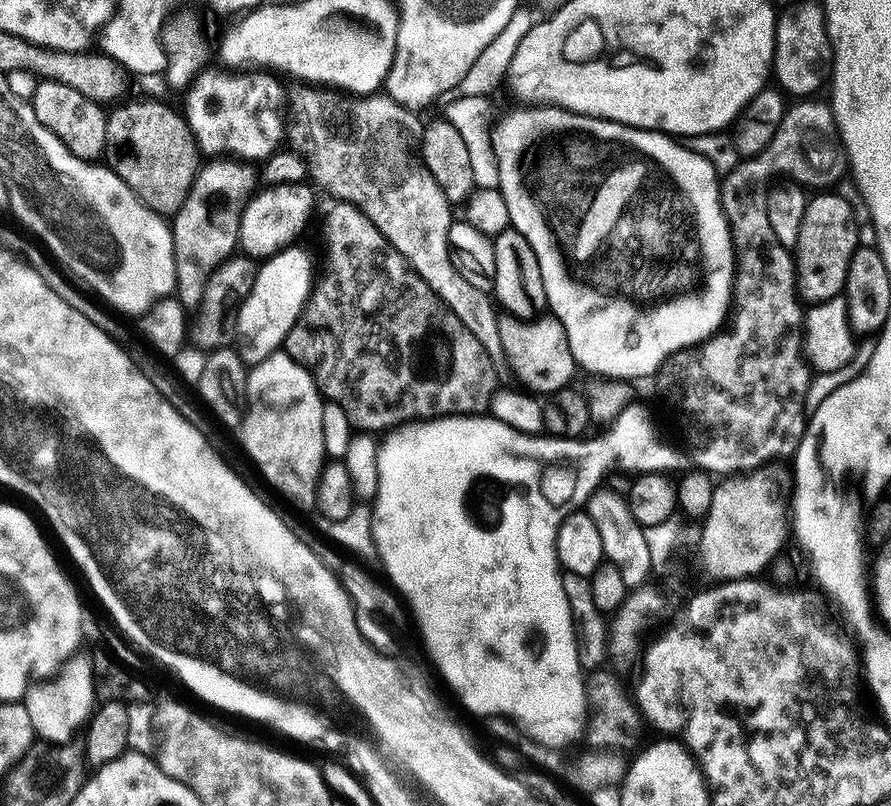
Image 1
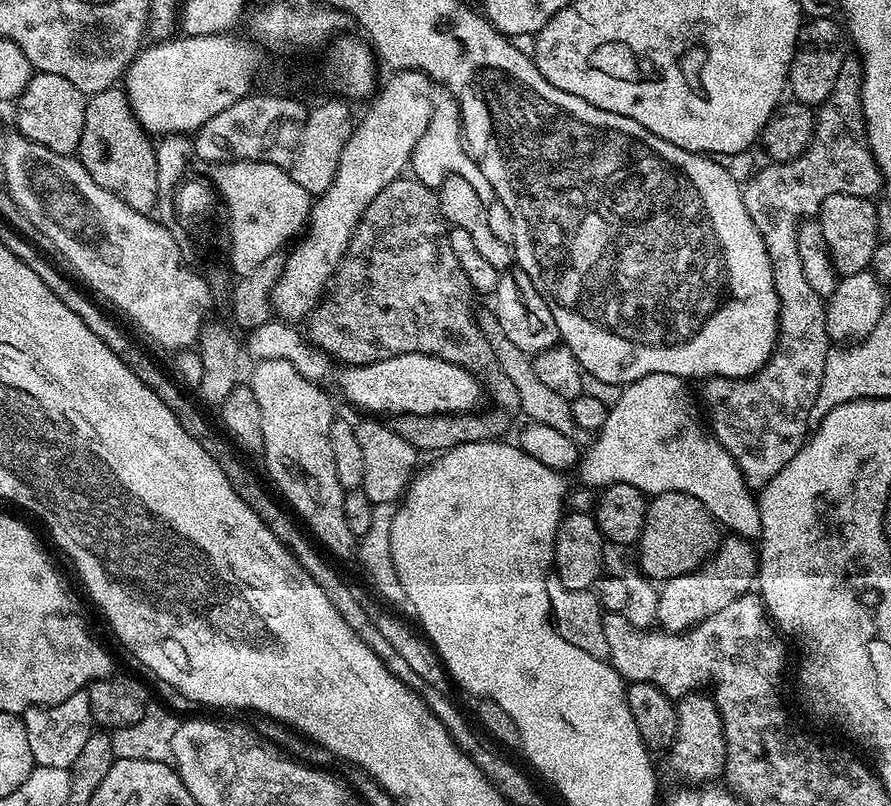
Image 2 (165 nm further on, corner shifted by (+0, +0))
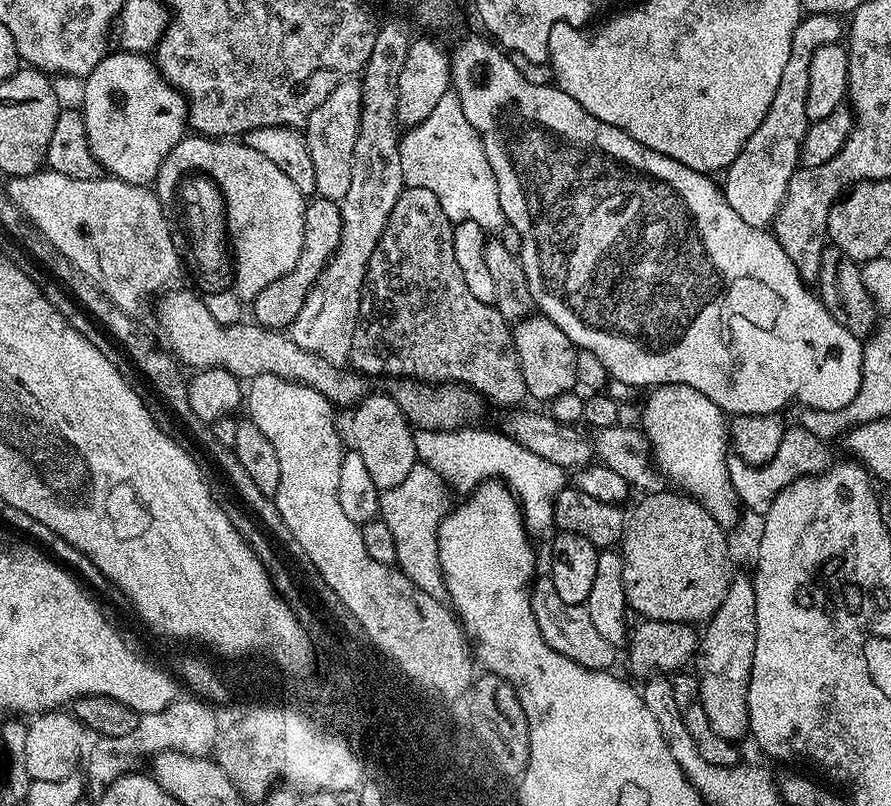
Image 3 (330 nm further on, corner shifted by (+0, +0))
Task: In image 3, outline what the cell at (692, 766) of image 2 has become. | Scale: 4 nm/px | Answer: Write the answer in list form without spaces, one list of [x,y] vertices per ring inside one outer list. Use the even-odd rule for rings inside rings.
[[[733,575],[726,590],[726,598],[722,598],[722,606],[703,625],[698,636],[695,671],[700,682],[700,701],[702,710],[706,710],[706,718],[710,718],[710,726],[718,738],[726,738],[740,742],[748,730],[748,687],[754,666],[754,646],[758,634],[756,621],[756,599],[754,598],[753,577]]]

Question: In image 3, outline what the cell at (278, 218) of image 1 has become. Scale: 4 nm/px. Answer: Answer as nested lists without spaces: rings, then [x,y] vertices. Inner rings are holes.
[[[188,134],[160,163],[154,181],[155,193],[167,197],[167,192],[171,193],[189,174],[211,177],[224,196],[227,235],[234,257],[234,289],[242,301],[255,300],[270,282],[278,282],[282,274],[294,270],[304,249],[306,197],[270,158],[258,154],[258,150],[250,150],[250,146],[236,138]]]

